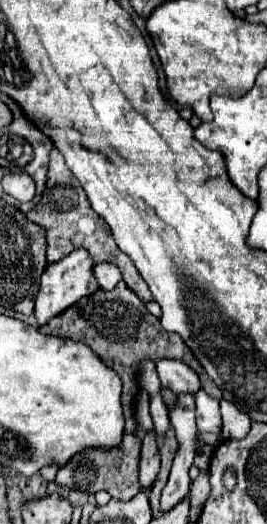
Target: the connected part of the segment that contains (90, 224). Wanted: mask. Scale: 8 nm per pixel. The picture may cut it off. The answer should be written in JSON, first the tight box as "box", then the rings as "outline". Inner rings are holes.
{"box":[27,149,155,303],"outline":[[[53,149],[51,151],[51,157],[49,157],[49,171],[47,171],[47,191],[43,193],[43,199],[39,201],[39,205],[27,213],[27,217],[41,225],[45,231],[47,231],[47,261],[49,263],[55,263],[55,261],[61,261],[63,257],[67,257],[71,251],[83,247],[91,253],[91,259],[93,263],[113,263],[119,267],[119,271],[123,273],[123,281],[125,285],[137,293],[139,299],[143,299],[145,303],[153,301],[155,297],[151,297],[151,291],[147,287],[147,283],[139,277],[137,269],[133,267],[131,259],[115,245],[115,239],[109,231],[109,225],[91,209],[89,201],[87,201],[87,195],[83,191],[83,187],[79,185],[79,181],[75,179],[75,175],[67,169],[65,161],[63,161],[63,155]]]}

